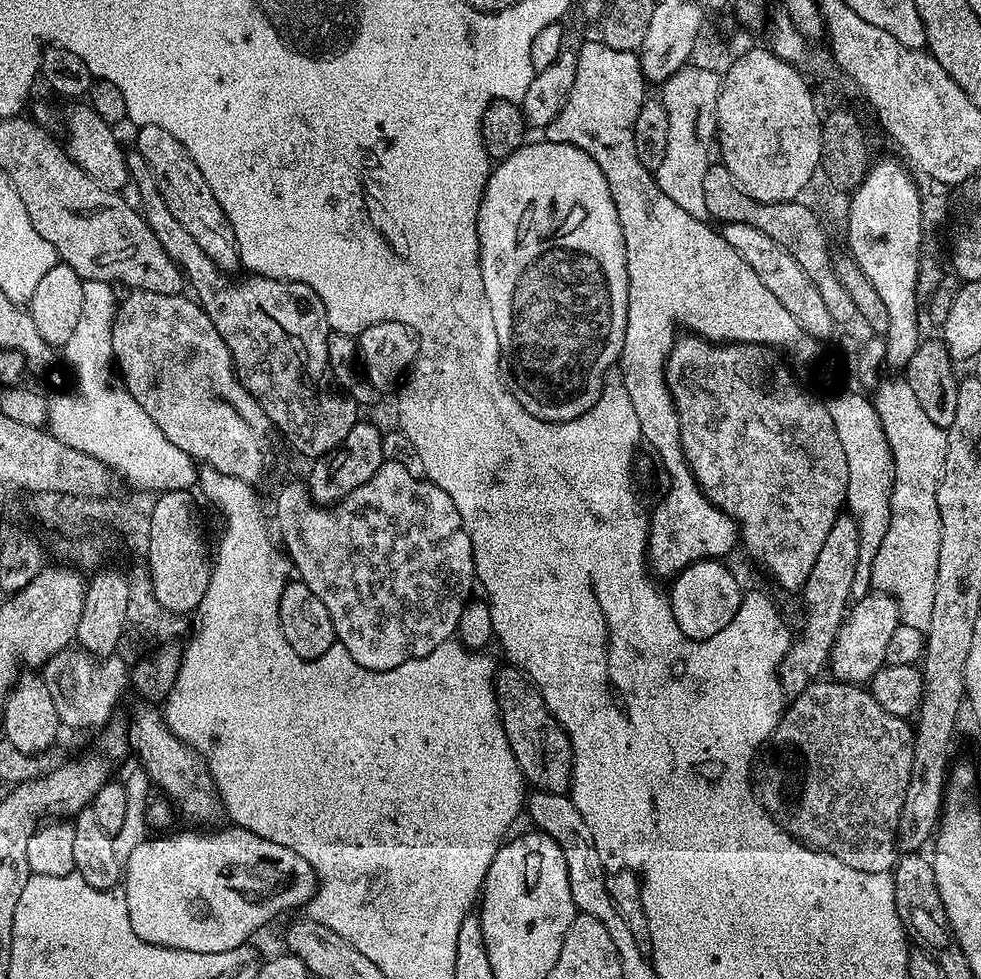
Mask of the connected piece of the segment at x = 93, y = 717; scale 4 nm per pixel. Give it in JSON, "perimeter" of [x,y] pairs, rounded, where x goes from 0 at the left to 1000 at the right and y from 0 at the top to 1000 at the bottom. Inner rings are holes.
{"perimeter":[[[70,660],[55,667],[43,679],[43,689],[47,701],[51,704],[51,713],[55,713],[55,725],[59,725],[59,733],[66,745],[69,744],[95,744],[101,746],[111,739],[114,722],[122,715],[122,707],[131,706],[133,682],[121,674],[121,669],[115,668],[102,673],[93,666],[86,665],[81,660]]]}

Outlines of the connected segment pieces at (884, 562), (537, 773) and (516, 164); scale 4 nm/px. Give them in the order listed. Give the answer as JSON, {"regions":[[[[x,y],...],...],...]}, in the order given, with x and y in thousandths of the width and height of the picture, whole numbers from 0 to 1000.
{"regions":[[[[925,387],[901,388],[892,393],[891,412],[899,439],[907,451],[911,472],[911,496],[907,509],[907,538],[895,558],[889,579],[892,604],[910,609],[917,620],[917,636],[945,647],[952,620],[952,590],[956,590],[956,554],[960,533],[956,525],[956,492],[964,476],[966,443],[952,435],[940,420]]],[[[511,681],[504,698],[516,758],[520,758],[520,766],[524,766],[524,774],[535,798],[552,809],[578,810],[583,803],[583,759],[579,747],[565,734],[550,704],[530,682]]],[[[536,145],[528,153],[524,153],[524,157],[520,157],[520,161],[509,164],[498,175],[497,185],[495,186],[495,194],[493,201],[489,207],[487,215],[487,243],[489,244],[489,271],[491,272],[491,292],[495,292],[495,308],[499,308],[499,321],[504,321],[504,337],[508,341],[508,353],[510,354],[510,366],[512,369],[512,380],[516,385],[516,394],[524,402],[524,407],[528,407],[530,414],[542,425],[547,425],[549,429],[584,429],[590,425],[597,425],[602,422],[603,418],[612,412],[612,400],[616,397],[616,383],[631,369],[632,359],[634,358],[634,349],[638,341],[638,313],[640,312],[640,281],[638,280],[638,247],[634,243],[634,227],[630,227],[630,215],[626,210],[626,202],[622,202],[622,190],[618,186],[618,182],[614,178],[614,174],[610,174],[610,165],[606,165],[606,161],[601,161],[601,157],[597,157],[593,153],[589,153],[580,147],[560,147],[558,145],[549,145],[550,147],[542,147]]]]}

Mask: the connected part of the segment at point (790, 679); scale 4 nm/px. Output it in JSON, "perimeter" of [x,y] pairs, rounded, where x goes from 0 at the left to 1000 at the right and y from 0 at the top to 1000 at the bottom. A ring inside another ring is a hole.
{"perimeter":[[[857,525],[846,537],[846,545],[842,545],[842,555],[830,573],[830,582],[826,582],[826,590],[822,590],[818,602],[820,609],[820,647],[808,653],[795,677],[795,700],[799,703],[800,712],[810,713],[822,705],[841,685],[845,677],[852,649],[860,635],[866,620],[869,608],[866,598],[871,594],[871,582],[875,579],[875,537],[867,525]]]}

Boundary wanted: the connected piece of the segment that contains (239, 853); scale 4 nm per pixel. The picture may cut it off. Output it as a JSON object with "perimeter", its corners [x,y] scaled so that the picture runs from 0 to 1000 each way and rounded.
{"perimeter":[[[231,844],[215,848],[192,848],[179,855],[167,854],[164,858],[147,858],[139,862],[124,878],[124,906],[128,930],[137,954],[145,962],[176,968],[198,970],[198,974],[222,974],[226,970],[248,968],[264,948],[269,948],[280,936],[297,927],[309,928],[322,912],[322,891],[308,876],[275,856],[267,856],[250,846]]]}

